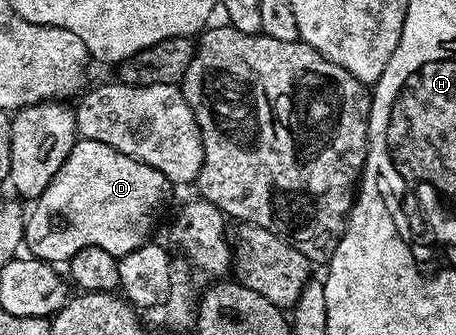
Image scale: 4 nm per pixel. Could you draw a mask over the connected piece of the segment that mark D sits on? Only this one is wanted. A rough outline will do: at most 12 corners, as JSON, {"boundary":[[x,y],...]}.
{"boundary":[[77,140],[24,222],[31,256],[116,258],[151,237],[173,182]]}

